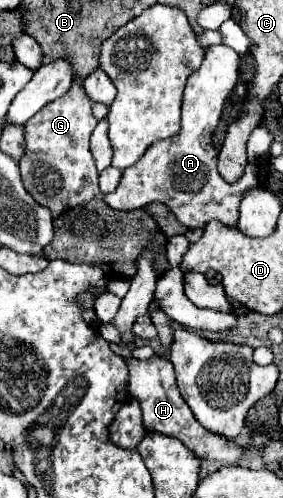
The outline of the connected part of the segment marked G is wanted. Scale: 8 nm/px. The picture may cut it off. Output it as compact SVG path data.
M74 79L66 95L44 105L24 125L26 151L18 161L22 181L26 191L36 199L36 203L52 211L52 217L60 215L68 207L88 203L100 193L98 171L88 147L90 135L98 121L92 115L94 101L88 97L80 83L82 83L80 79Z

